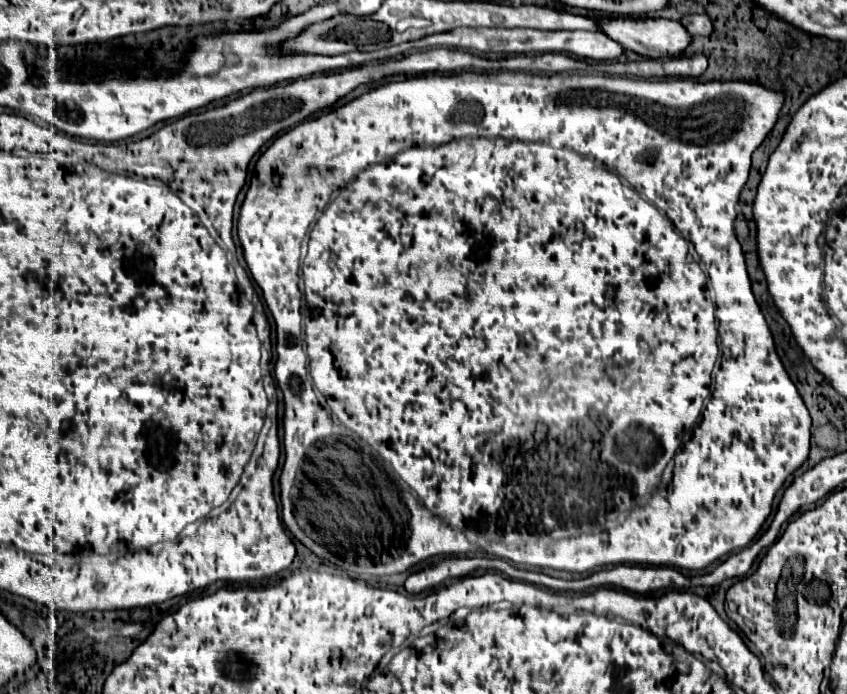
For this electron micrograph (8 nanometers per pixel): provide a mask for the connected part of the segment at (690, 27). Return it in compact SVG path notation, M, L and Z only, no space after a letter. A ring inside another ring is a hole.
M684 15L680 19L680 23L692 35L710 35L712 33L712 23L710 23L708 15Z

